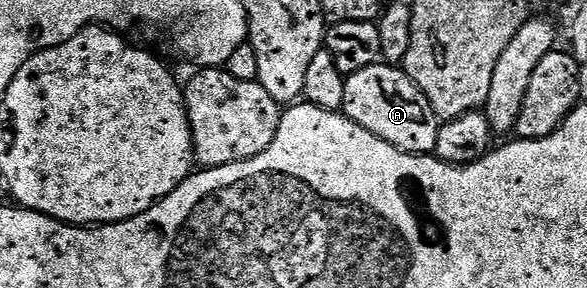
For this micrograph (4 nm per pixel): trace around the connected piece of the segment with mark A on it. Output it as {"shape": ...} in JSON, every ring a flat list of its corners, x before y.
{"shape":[[380,61,373,67,346,76,342,114,398,151,407,151,411,155,430,155,437,145,441,121,433,113,425,93,417,89,406,71,395,65]]}

